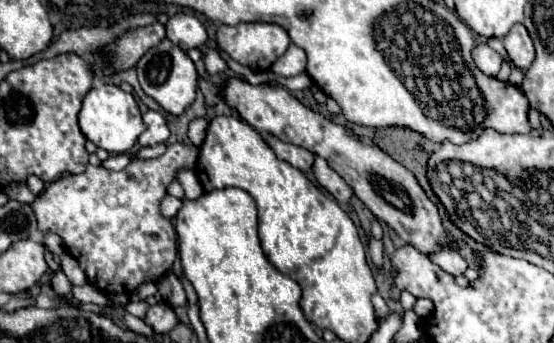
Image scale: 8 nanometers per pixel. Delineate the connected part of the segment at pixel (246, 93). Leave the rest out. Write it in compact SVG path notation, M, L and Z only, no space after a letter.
M230 79L224 87L224 97L240 117L260 133L272 133L286 143L304 147L322 159L350 185L354 195L386 225L390 225L400 239L416 247L422 255L432 255L446 247L448 231L442 225L438 205L424 193L414 173L398 165L388 153L382 153L372 143L362 141L350 129L336 125L320 113L304 107L286 89L274 85L250 85L242 79Z

